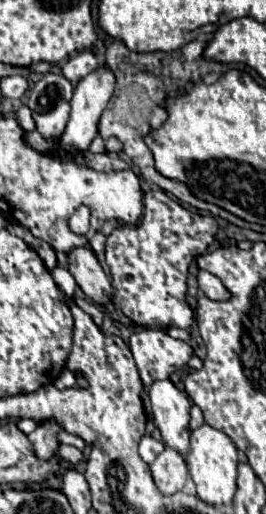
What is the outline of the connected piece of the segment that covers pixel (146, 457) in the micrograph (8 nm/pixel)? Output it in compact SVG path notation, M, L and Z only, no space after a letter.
M143 437L139 443L139 455L145 463L153 463L155 457L163 451L163 441L155 441L153 437Z

